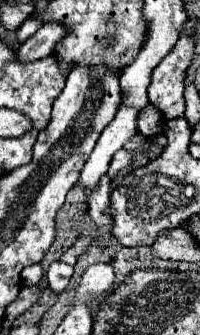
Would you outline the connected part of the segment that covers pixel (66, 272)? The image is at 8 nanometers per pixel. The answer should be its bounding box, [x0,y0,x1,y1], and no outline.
[47,261,73,293]

